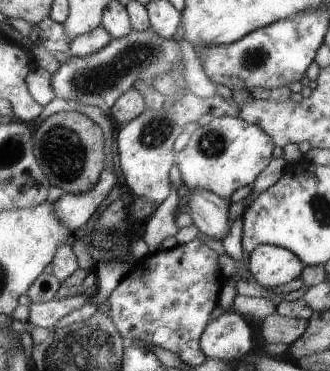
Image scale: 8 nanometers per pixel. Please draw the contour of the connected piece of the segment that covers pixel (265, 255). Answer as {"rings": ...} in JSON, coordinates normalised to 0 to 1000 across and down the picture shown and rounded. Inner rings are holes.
{"rings":[[[821,658],[782,660],[752,709],[770,755],[797,776],[821,779],[894,757],[924,725],[885,677]]]}

